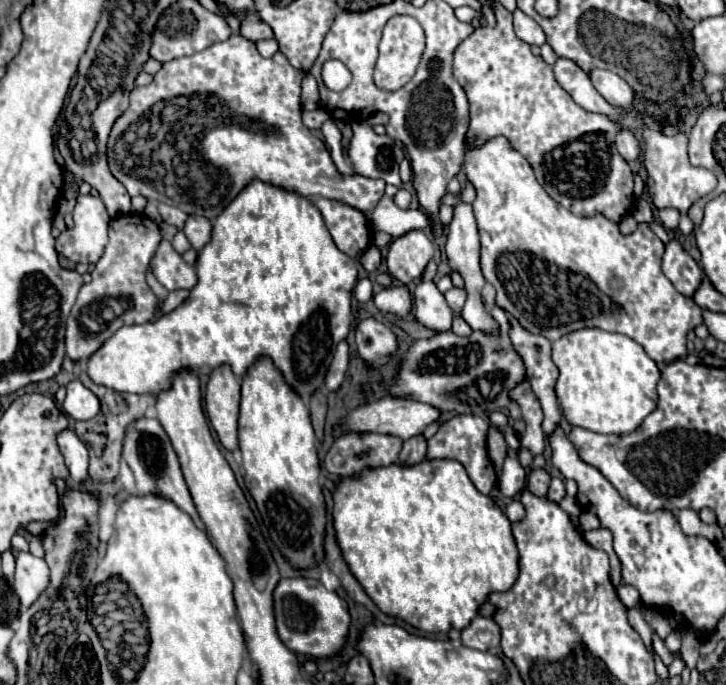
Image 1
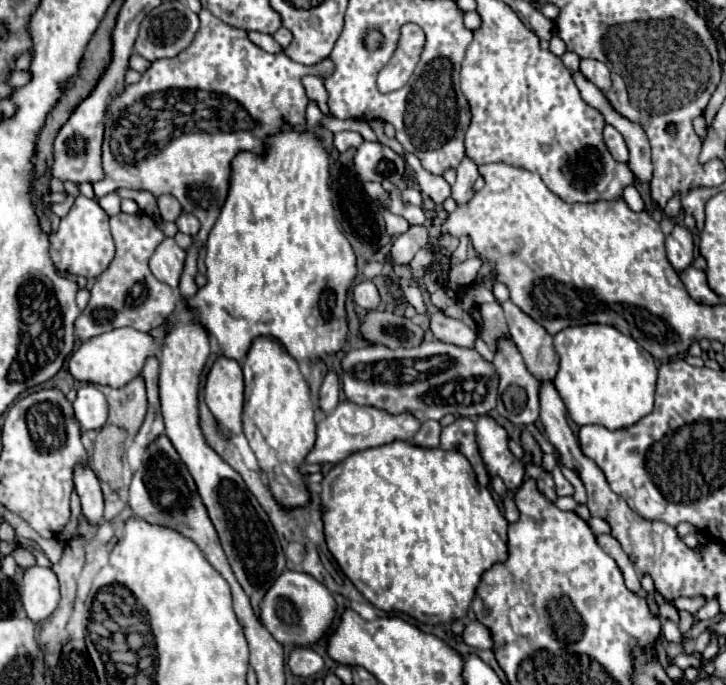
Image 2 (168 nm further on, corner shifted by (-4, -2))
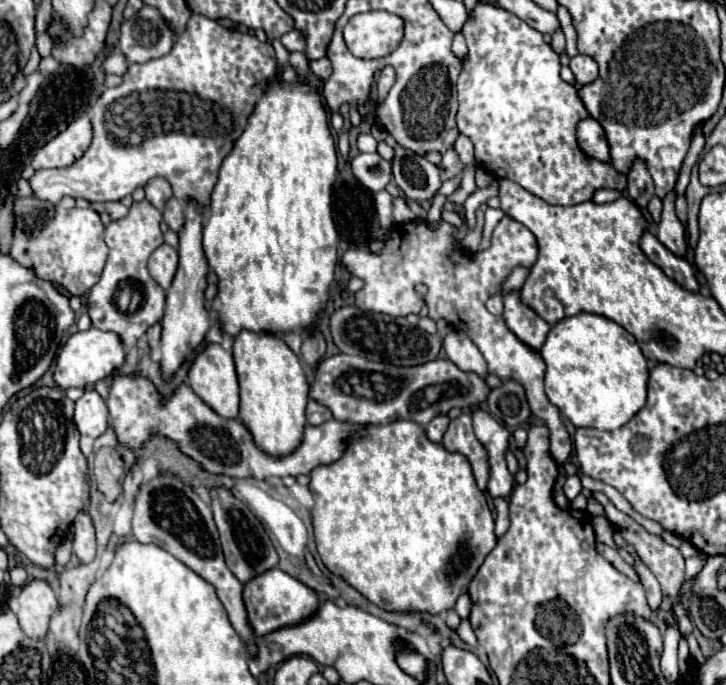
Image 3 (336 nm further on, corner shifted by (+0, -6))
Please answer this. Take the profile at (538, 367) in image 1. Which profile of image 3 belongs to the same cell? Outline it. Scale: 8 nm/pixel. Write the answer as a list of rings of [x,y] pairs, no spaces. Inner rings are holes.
[[[512,291],[504,295],[504,321],[508,329],[532,349],[540,349],[550,331],[550,325],[528,305],[522,303],[520,291]]]

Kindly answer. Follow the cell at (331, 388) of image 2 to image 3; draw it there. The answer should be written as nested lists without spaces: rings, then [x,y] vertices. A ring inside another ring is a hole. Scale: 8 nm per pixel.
[[[312,399],[308,401],[308,407],[306,407],[308,425],[322,425],[322,423],[326,423],[330,419],[332,419],[332,415],[328,415],[326,407],[320,407],[320,403],[312,403]]]

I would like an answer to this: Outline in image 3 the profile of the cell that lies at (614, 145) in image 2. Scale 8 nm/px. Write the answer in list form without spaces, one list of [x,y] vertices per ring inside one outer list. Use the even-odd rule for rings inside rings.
[[[586,117],[582,121],[578,121],[576,125],[576,139],[578,139],[578,147],[592,159],[598,161],[610,161],[608,155],[608,141],[604,139],[604,129],[600,127],[600,123],[596,123],[596,119]]]

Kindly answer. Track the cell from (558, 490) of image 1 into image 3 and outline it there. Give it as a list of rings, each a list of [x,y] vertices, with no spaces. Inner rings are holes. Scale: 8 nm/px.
[[[568,475],[566,481],[564,481],[564,493],[570,501],[576,499],[576,495],[580,495],[582,491],[582,485],[580,485],[580,477],[578,475]]]

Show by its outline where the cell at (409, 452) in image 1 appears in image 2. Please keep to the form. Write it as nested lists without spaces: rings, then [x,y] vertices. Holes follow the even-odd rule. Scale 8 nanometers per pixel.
[[[424,421],[420,431],[414,435],[412,443],[418,447],[426,447],[426,449],[434,449],[440,443],[440,423],[438,421]]]

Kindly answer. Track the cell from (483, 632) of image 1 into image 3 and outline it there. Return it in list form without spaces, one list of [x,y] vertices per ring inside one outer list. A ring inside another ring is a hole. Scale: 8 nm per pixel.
[[[462,619],[462,621],[460,621],[460,625],[458,625],[456,633],[458,633],[458,635],[460,635],[460,639],[462,639],[462,641],[466,641],[468,645],[476,645],[476,637],[474,637],[474,631],[472,631],[472,627],[470,627],[468,619]]]

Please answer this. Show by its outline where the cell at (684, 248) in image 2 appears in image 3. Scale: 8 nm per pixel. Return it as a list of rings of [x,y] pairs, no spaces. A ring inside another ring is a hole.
[[[670,191],[662,203],[662,217],[658,223],[658,233],[656,237],[660,239],[662,245],[666,245],[674,255],[684,255],[686,253],[686,229],[680,223],[680,219],[674,213],[674,201],[676,201],[676,191]]]

